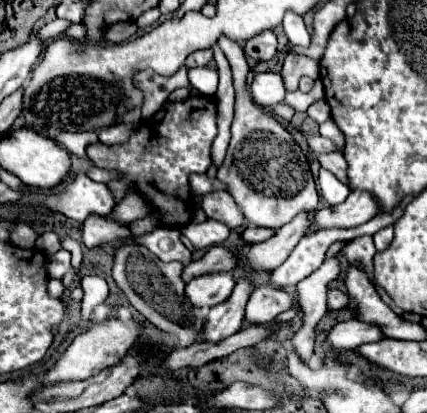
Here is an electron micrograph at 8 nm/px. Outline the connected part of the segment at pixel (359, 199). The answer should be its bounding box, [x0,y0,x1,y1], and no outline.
[312,190,378,230]

